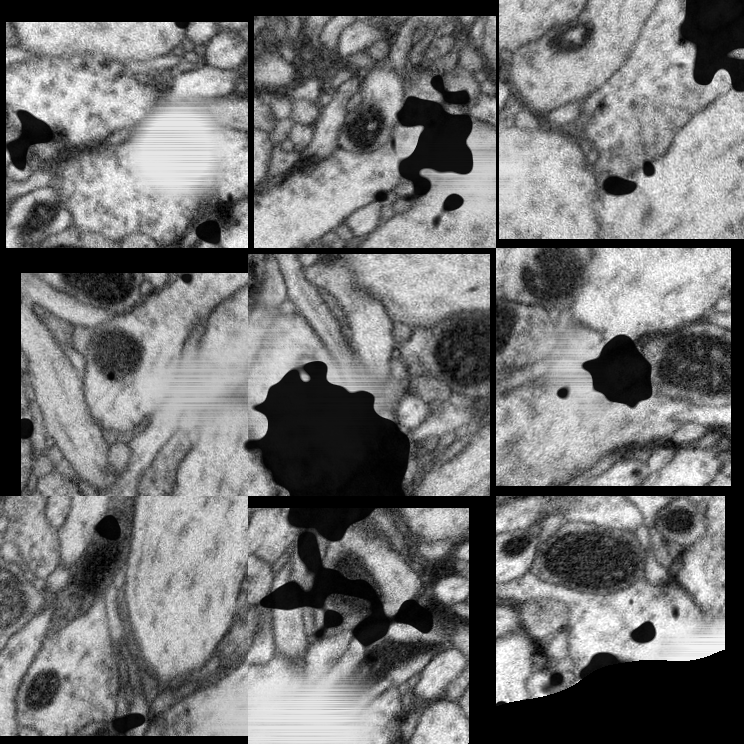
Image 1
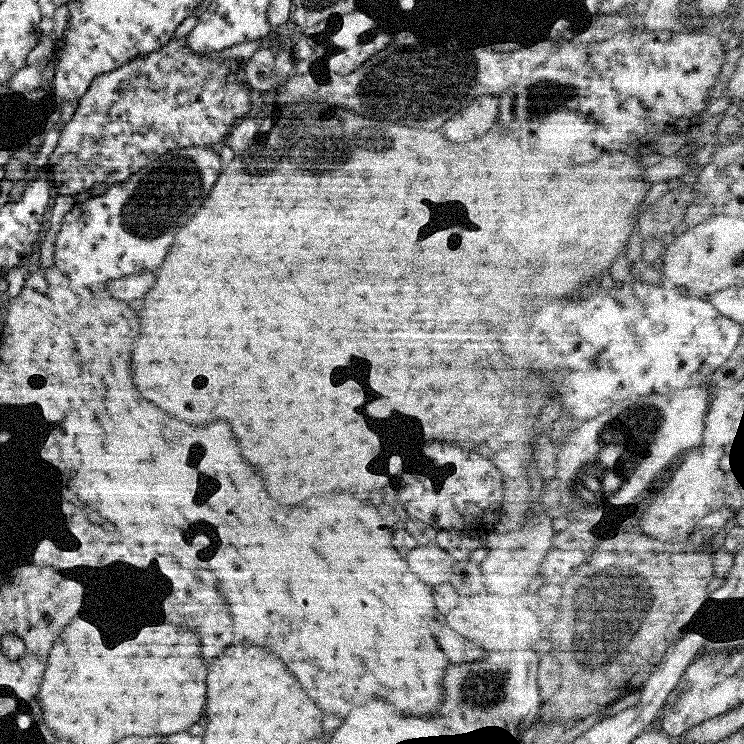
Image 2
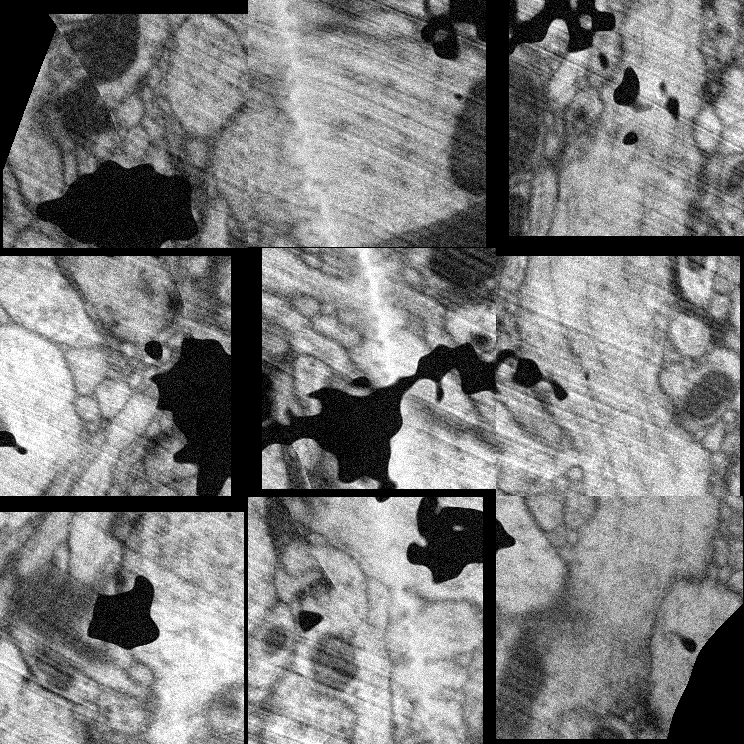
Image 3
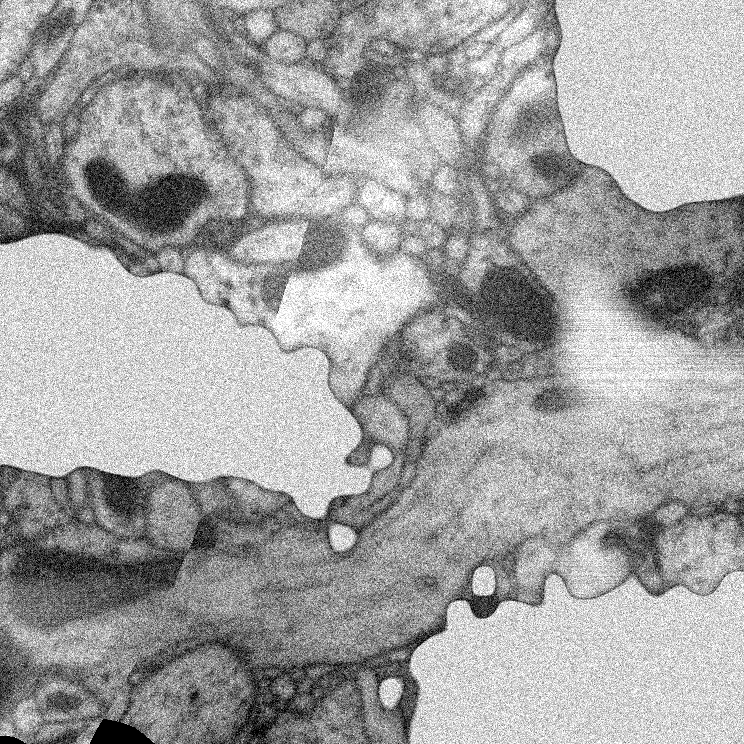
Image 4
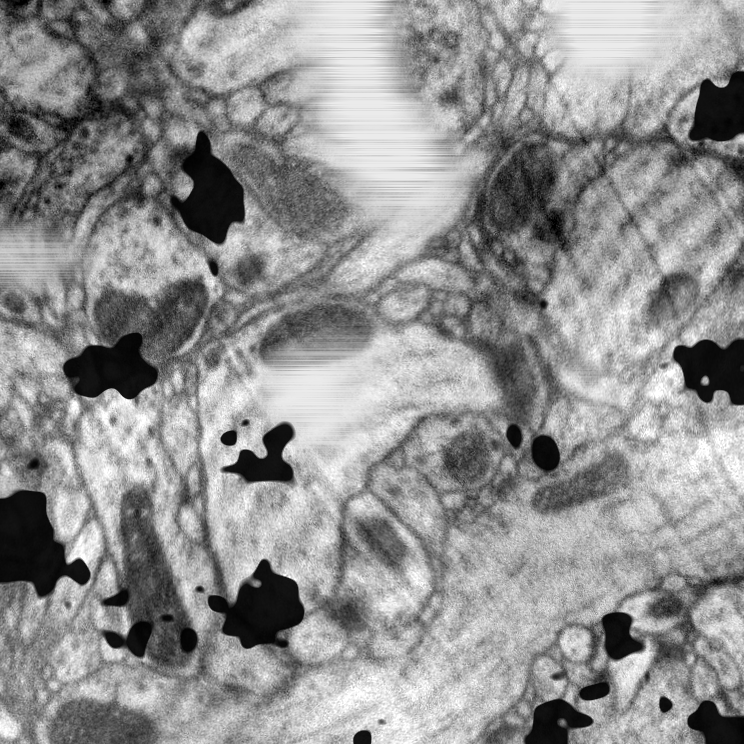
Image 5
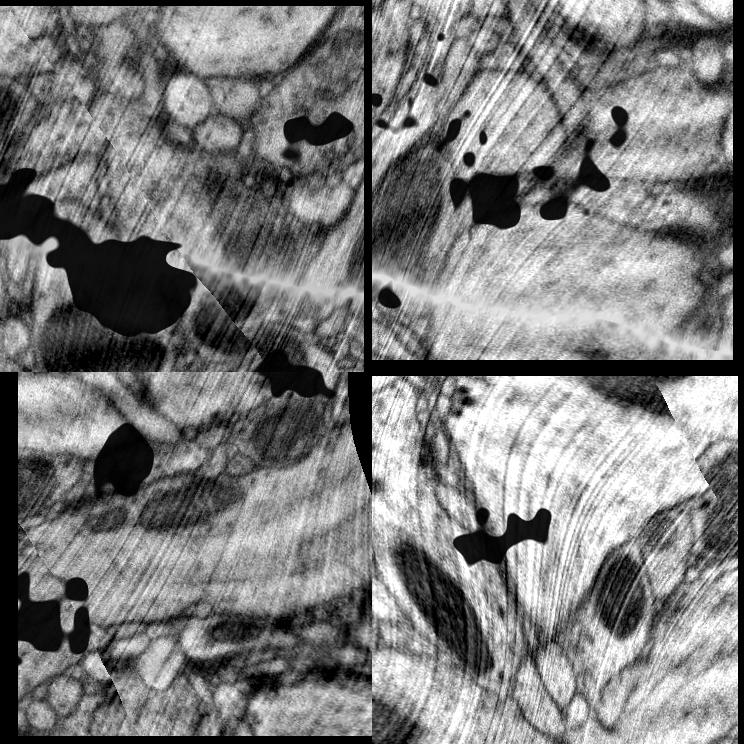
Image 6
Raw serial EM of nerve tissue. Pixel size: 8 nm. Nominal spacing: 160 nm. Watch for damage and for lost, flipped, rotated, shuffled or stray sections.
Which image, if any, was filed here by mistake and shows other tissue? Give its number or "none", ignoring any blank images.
2

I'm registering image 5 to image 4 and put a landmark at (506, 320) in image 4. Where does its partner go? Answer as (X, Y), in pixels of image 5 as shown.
(507, 407)

